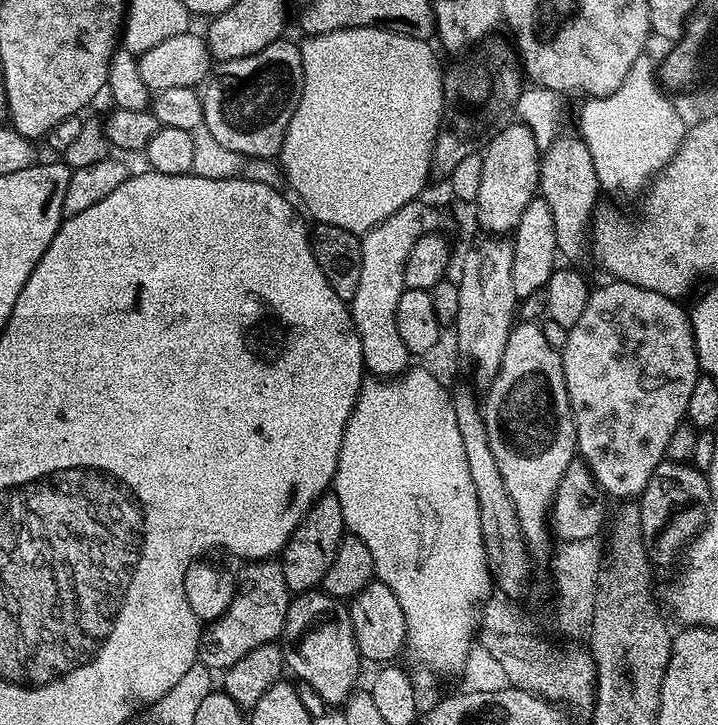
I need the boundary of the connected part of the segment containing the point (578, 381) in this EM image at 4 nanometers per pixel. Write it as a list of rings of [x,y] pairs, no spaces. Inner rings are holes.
[[[613,279],[612,284],[604,284],[601,288],[593,287],[588,294],[586,310],[580,315],[578,322],[568,329],[566,346],[559,349],[562,370],[566,390],[572,407],[572,417],[576,423],[576,447],[579,459],[594,474],[594,478],[600,483],[600,489],[609,497],[632,496],[639,497],[643,492],[646,482],[650,482],[650,474],[664,459],[666,459],[666,446],[674,435],[674,430],[679,424],[685,423],[688,407],[690,406],[690,394],[694,391],[694,382],[700,377],[700,359],[696,353],[696,343],[692,333],[691,315],[683,308],[683,303],[672,300],[668,296],[658,294],[654,290],[646,290],[642,286],[634,286],[625,280]]]

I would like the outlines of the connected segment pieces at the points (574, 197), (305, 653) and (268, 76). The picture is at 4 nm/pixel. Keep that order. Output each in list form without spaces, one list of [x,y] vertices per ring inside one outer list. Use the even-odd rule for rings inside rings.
[[[561,134],[546,150],[540,165],[538,196],[546,202],[546,206],[550,206],[557,253],[573,265],[582,265],[580,263],[590,256],[592,221],[598,211],[596,199],[602,196],[602,189],[594,170],[594,158],[590,158],[590,150],[579,135]]]
[[[313,590],[293,595],[292,605],[288,607],[288,613],[286,614],[282,647],[287,671],[289,673],[293,672],[297,676],[295,679],[300,684],[314,686],[314,690],[318,690],[318,694],[322,694],[325,705],[343,705],[348,697],[357,691],[359,684],[356,683],[360,680],[362,657],[354,638],[354,626],[350,622],[348,604],[343,599],[331,596],[323,590]]]
[[[281,38],[266,46],[266,50],[258,50],[258,54],[225,60],[219,67],[216,77],[214,72],[202,88],[203,127],[208,128],[222,146],[245,158],[275,157],[302,98],[304,75],[299,47],[292,45],[288,38]]]

